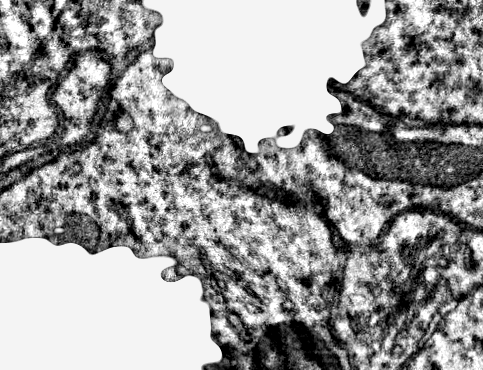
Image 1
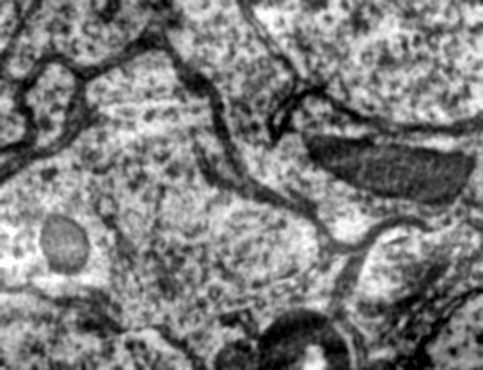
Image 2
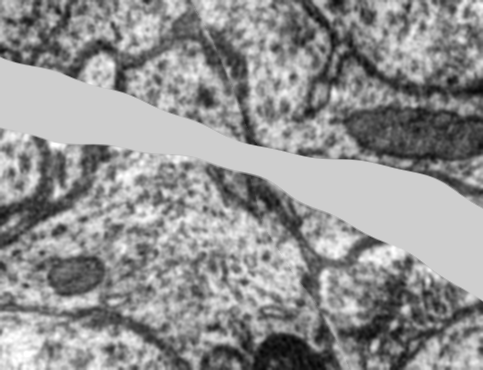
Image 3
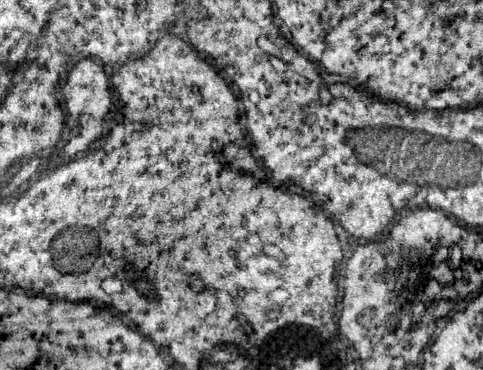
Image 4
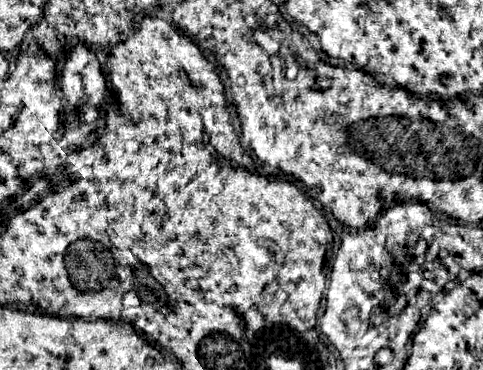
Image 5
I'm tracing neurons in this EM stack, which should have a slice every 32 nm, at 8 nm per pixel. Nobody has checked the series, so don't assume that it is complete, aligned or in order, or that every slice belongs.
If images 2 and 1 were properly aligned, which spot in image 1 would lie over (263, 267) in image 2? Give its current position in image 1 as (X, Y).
(282, 267)

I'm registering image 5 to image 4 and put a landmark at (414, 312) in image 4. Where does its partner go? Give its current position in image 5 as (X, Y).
(397, 303)

